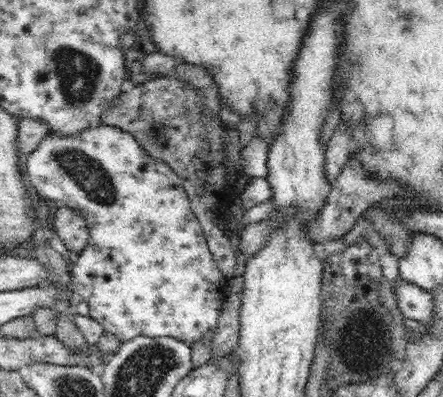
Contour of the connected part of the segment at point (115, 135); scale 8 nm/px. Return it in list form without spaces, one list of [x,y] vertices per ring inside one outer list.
[[[110,125],[84,131],[78,139],[60,139],[50,133],[40,147],[22,161],[22,167],[40,197],[70,207],[86,219],[90,241],[74,267],[70,267],[70,287],[78,299],[88,301],[90,317],[102,323],[108,333],[116,335],[120,343],[144,335],[150,339],[172,337],[192,347],[194,341],[218,327],[230,283],[214,261],[214,253],[208,247],[200,219],[192,211],[184,183],[170,167],[152,159],[148,151],[136,143],[132,133]]]

